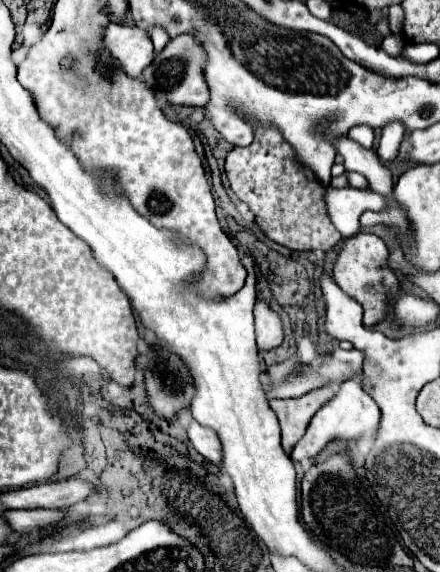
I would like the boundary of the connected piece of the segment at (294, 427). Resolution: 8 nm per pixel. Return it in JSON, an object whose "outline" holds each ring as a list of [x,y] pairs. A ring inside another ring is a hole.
{"outline":[[[324,386],[324,388],[316,388],[308,394],[304,394],[300,398],[270,400],[270,406],[280,420],[282,446],[288,454],[292,452],[294,444],[304,436],[312,416],[320,410],[320,406],[324,406],[324,402],[328,402],[328,398],[332,398],[332,394],[334,394],[334,390]]]}

